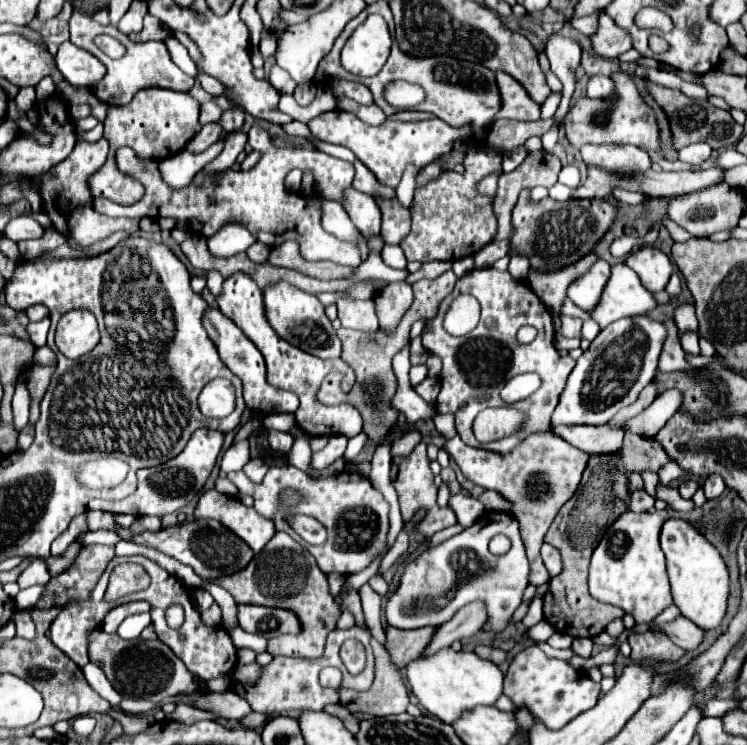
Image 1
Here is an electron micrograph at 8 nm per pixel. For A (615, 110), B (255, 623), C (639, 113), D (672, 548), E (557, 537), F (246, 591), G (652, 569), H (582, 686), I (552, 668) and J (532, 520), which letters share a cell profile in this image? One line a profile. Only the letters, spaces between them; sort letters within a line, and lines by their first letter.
A C
B
D
E
F
G
H I
J

